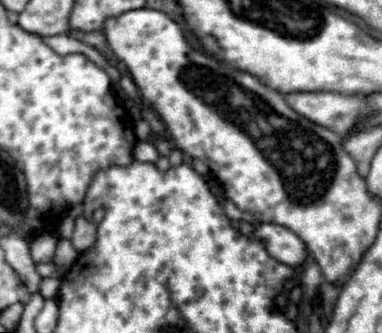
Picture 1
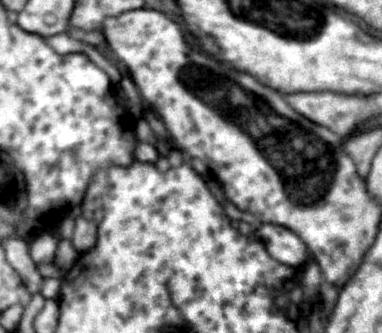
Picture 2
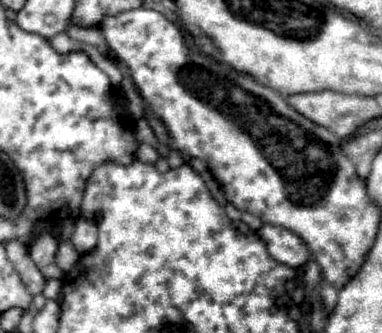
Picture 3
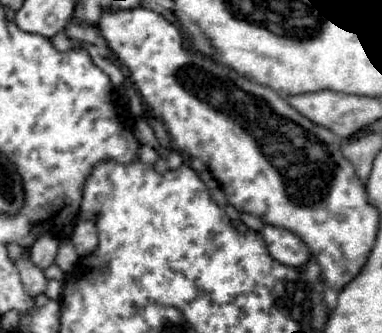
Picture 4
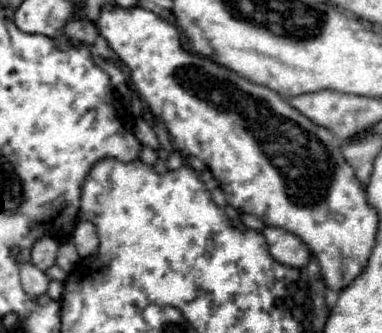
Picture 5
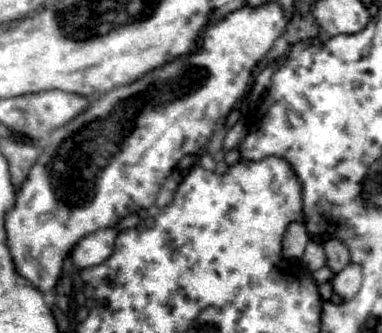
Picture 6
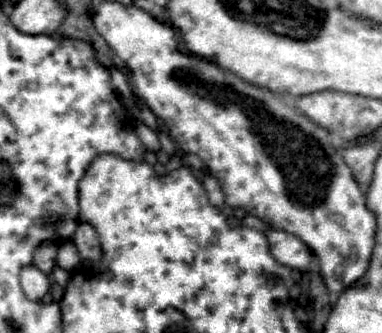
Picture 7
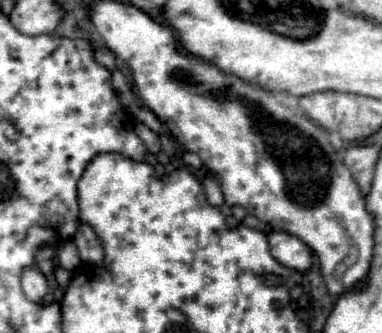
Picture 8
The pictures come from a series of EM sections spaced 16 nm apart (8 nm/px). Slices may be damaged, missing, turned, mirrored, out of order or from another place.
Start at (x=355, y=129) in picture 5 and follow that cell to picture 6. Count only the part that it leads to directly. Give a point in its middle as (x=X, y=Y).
(x=31, y=116)

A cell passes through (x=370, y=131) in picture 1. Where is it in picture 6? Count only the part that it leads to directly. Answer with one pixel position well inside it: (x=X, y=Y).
(x=20, y=156)

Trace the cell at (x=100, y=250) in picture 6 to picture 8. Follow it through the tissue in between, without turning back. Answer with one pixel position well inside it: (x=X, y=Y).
(x=289, y=250)

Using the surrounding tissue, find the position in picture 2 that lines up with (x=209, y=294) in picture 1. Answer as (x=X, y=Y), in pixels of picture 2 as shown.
(x=209, y=294)

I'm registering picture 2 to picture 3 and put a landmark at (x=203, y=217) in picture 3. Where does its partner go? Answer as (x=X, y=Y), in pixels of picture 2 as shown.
(x=203, y=217)

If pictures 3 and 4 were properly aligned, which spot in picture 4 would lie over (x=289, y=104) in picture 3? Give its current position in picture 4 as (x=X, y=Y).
(x=289, y=104)

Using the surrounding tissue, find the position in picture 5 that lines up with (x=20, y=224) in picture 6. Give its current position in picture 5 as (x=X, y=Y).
(x=361, y=224)

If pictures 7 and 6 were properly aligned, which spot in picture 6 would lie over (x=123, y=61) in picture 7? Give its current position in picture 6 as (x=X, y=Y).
(x=258, y=61)

